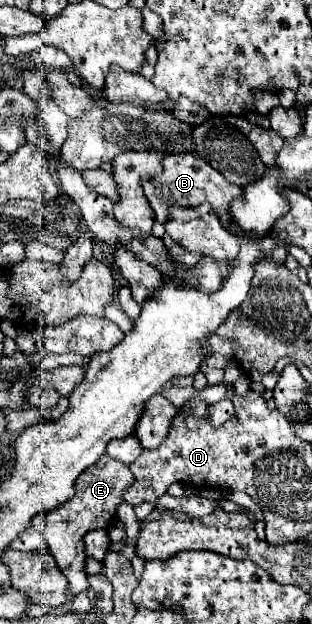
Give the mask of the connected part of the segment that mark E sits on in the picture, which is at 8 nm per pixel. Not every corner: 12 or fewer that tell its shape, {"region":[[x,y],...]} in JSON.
{"region":[[100,458],[76,494],[46,514],[46,542],[68,578],[88,590],[82,536],[108,528],[132,484],[126,464]]}

